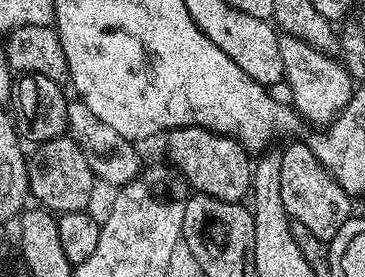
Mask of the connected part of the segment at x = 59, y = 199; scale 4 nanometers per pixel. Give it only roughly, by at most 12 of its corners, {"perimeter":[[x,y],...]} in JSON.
{"perimeter":[[69,137],[38,144],[27,190],[59,215],[88,210],[97,180]]}

